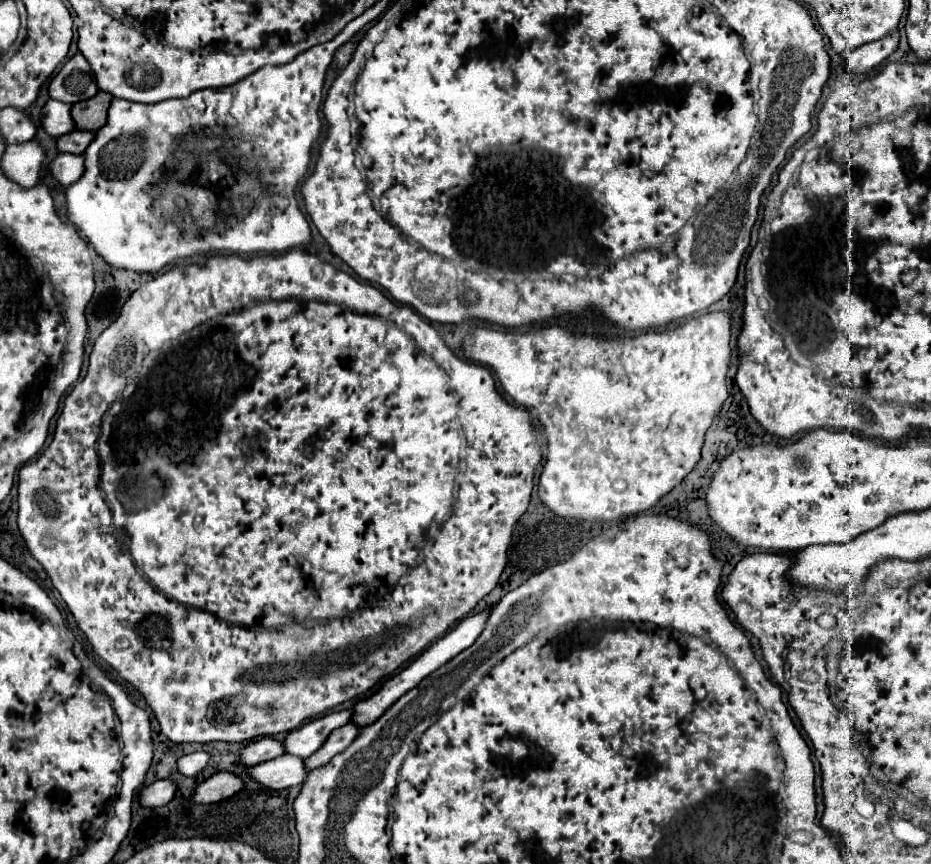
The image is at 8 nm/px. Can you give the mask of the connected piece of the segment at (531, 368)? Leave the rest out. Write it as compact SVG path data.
M722 311L700 315L682 323L676 329L656 331L650 329L644 335L607 337L574 337L564 333L564 329L549 326L531 326L517 330L504 330L491 327L487 323L477 323L470 337L464 339L464 355L494 369L504 391L520 405L536 407L538 417L546 427L548 433L548 459L544 463L544 471L540 475L538 483L538 495L540 499L560 517L578 517L586 521L612 521L612 519L624 519L632 513L640 513L650 509L662 495L666 495L672 487L676 487L698 463L700 449L704 443L704 433L712 425L712 419L716 411L722 407L722 403L728 397L726 387L726 371L728 371L728 359L730 359L730 317Z

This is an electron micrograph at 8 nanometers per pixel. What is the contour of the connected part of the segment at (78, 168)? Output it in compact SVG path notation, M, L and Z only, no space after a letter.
M60 153L52 163L50 163L52 175L64 185L70 187L84 175L84 157L82 155L72 155L72 153Z

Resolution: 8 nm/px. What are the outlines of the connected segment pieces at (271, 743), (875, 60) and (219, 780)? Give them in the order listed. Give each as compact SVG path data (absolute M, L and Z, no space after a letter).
M264 737L260 741L254 741L250 743L242 753L242 761L246 765L260 765L260 763L266 763L266 761L272 761L280 755L284 755L286 749L284 749L284 743L282 741L276 741L276 739L270 739L270 737Z
M898 31L878 39L878 41L872 41L872 43L866 43L858 49L852 49L846 53L846 63L852 71L858 71L858 73L868 73L872 71L876 65L880 65L888 55L892 55L898 47Z
M222 771L222 773L212 775L210 779L206 779L202 785L198 785L192 799L196 803L218 803L218 801L228 799L234 793L242 791L242 787L244 787L244 783L238 775Z

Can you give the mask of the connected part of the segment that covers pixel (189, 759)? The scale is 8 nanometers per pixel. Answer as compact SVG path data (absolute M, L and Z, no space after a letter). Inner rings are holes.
M190 753L178 759L178 771L186 777L196 777L198 773L204 771L204 767L208 765L210 755L208 753Z

